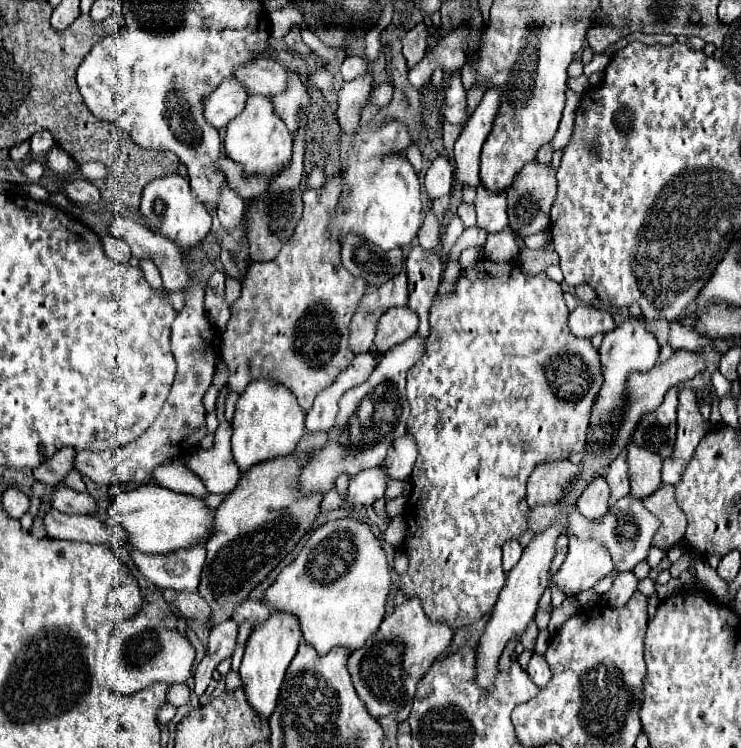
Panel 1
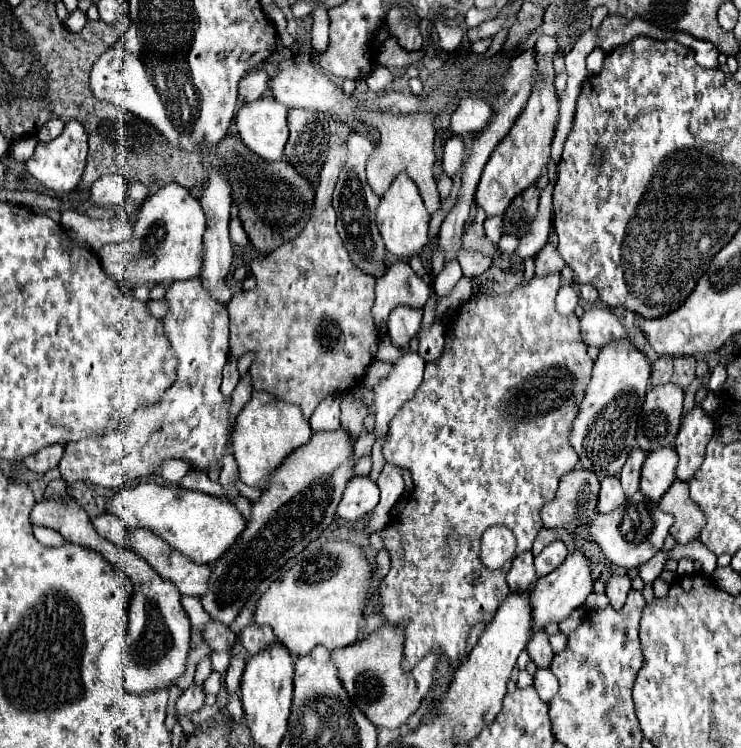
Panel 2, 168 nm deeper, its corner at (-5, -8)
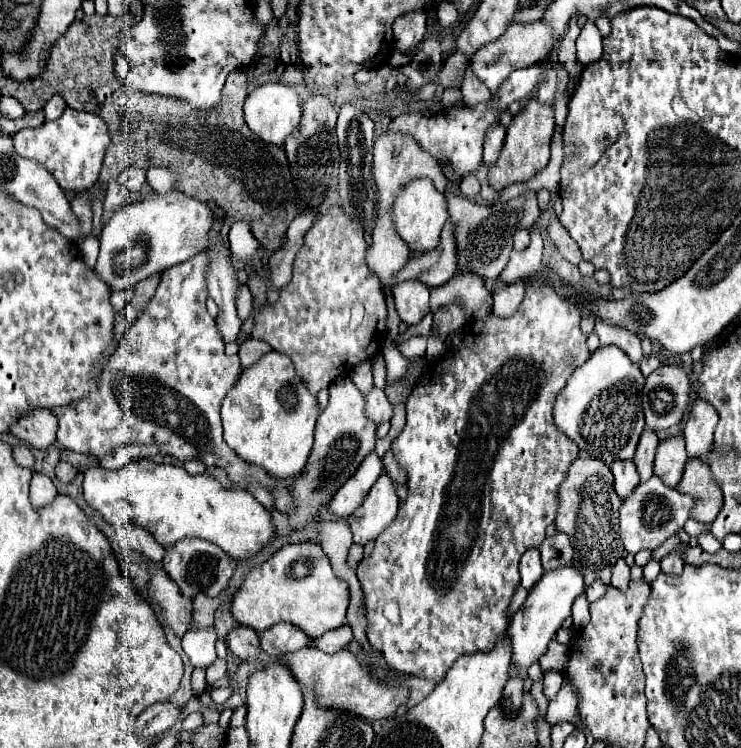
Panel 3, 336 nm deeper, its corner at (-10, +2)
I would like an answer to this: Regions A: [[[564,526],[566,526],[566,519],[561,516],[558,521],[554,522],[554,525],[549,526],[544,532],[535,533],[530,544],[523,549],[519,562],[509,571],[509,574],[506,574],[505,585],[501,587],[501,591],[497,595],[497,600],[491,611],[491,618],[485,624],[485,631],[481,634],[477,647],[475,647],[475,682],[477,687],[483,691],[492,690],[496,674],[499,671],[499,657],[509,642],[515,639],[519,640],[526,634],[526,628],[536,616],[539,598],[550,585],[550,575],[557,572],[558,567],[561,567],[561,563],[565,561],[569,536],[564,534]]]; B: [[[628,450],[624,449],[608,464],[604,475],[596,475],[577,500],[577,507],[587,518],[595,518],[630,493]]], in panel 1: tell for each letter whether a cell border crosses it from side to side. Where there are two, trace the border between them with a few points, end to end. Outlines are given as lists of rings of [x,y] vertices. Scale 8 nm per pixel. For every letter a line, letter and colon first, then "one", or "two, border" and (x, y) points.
A: two, border (563, 534), (554, 544), (554, 553), (548, 568), (550, 574)
B: two, border (604, 474), (609, 486), (607, 501), (609, 507)

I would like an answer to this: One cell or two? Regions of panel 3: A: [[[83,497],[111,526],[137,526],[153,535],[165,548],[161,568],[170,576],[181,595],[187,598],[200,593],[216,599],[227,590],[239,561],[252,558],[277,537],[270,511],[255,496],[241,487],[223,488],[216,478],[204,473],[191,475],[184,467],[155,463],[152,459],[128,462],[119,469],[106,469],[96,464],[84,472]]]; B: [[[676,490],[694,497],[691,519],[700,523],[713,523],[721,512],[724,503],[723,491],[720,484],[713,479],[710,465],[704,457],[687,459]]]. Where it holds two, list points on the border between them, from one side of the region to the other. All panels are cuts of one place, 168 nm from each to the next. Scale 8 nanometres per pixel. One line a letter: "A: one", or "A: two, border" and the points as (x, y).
A: two, border (165, 549), (176, 541), (194, 536), (207, 539), (238, 561)
B: one

